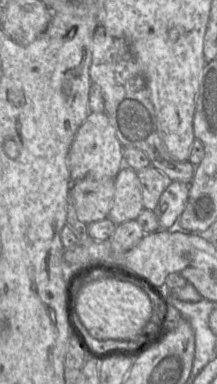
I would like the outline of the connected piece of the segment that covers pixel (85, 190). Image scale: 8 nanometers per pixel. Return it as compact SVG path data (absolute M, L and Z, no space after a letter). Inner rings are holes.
M87 176L70 186L70 202L85 224L107 218L115 193L114 178Z

